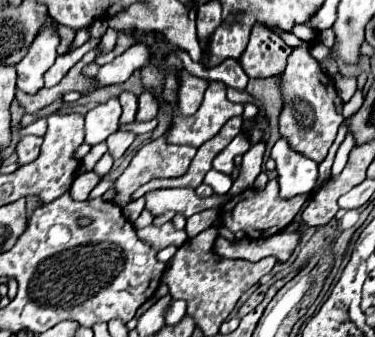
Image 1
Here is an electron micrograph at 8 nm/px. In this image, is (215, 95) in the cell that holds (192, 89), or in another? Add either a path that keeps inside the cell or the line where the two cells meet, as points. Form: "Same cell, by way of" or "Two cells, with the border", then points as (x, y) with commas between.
Two cells, with the border (175, 108), (183, 114), (183, 117), (192, 117), (200, 109), (204, 94), (209, 88), (211, 81)

